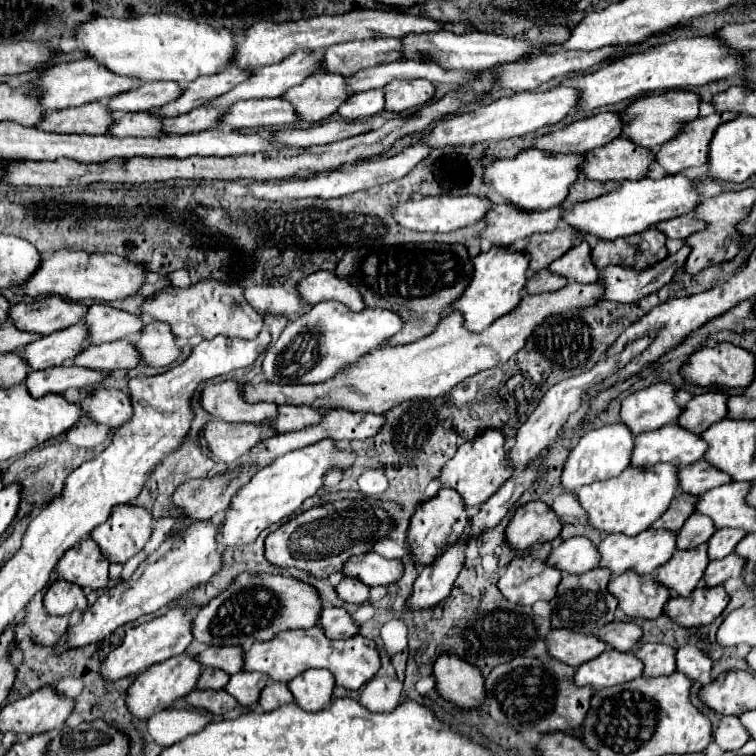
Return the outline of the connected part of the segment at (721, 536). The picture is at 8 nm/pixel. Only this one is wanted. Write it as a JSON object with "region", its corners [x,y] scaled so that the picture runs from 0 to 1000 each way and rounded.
{"region":[[[952,698],[944,704],[944,709],[937,717],[937,733],[939,741],[952,741],[971,730],[974,720],[987,709],[987,704],[979,704],[979,698]]]}

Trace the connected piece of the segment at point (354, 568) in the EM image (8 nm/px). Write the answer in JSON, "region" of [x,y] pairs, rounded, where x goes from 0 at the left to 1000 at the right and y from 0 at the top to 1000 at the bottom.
{"region":[[[497,730],[468,735],[455,746],[455,759],[479,767],[487,775],[513,775],[532,765],[532,741],[513,741]]]}

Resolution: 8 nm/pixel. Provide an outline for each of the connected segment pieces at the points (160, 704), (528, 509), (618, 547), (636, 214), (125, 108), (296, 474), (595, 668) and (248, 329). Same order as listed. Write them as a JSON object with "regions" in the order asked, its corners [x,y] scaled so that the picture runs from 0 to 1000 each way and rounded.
{"regions":[[[[243,862],[243,868],[228,868],[228,873],[217,873],[217,878],[201,878],[201,884],[196,884],[196,889],[188,889],[180,897],[180,902],[172,907],[167,923],[169,939],[180,950],[198,950],[201,944],[228,934],[233,923],[249,921],[249,915],[259,910],[265,889],[267,889],[265,876],[254,873],[254,865],[249,862]]],[[[696,664],[683,672],[672,698],[669,717],[685,730],[693,730],[706,717],[728,717],[743,701],[741,683],[720,664]]],[[[857,698],[852,704],[847,704],[847,709],[820,709],[820,706],[804,706],[794,722],[794,746],[791,749],[799,749],[804,754],[810,754],[812,762],[817,762],[820,757],[828,757],[828,754],[839,754],[844,757],[847,762],[852,759],[862,759],[868,751],[873,751],[876,746],[881,746],[892,728],[894,728],[894,704],[889,701],[878,701],[878,698]]],[[[905,230],[878,233],[873,238],[849,235],[841,241],[823,241],[817,251],[810,251],[788,265],[775,265],[767,270],[754,270],[743,280],[743,291],[759,302],[765,312],[788,312],[791,317],[812,317],[823,312],[836,312],[841,307],[852,307],[854,302],[886,291],[902,283],[915,283],[921,270],[926,267],[926,257],[921,254],[921,241],[907,235]]],[[[190,108],[185,116],[143,132],[153,148],[198,148],[230,135],[243,116],[235,108]]],[[[426,582],[421,587],[365,606],[357,616],[341,622],[333,630],[333,635],[310,653],[291,696],[288,720],[294,722],[333,720],[349,698],[370,690],[373,685],[386,683],[389,675],[394,675],[405,659],[415,656],[421,646],[426,646],[426,630],[434,622],[452,624],[460,616],[466,616],[466,611],[468,611],[468,601],[444,595],[442,582]]],[[[804,857],[794,868],[778,873],[767,884],[762,884],[759,902],[765,907],[783,905],[788,913],[825,905],[831,899],[839,899],[849,892],[852,878],[844,873],[836,862],[817,862],[812,857]]],[[[265,370],[251,381],[222,378],[193,394],[185,410],[204,423],[225,429],[233,447],[254,447],[265,442],[270,450],[280,450],[283,444],[294,442],[304,447],[333,450],[349,431],[349,421],[325,399],[323,384],[312,376],[296,376],[288,370]]]]}

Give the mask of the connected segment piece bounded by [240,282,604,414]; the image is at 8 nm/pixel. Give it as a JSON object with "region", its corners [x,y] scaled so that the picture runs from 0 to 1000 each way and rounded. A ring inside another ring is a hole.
{"region":[[[754,373],[751,378],[728,389],[709,389],[709,392],[696,389],[677,413],[659,421],[648,434],[643,434],[635,442],[624,442],[614,434],[608,413],[593,413],[587,423],[582,423],[582,429],[577,431],[577,439],[545,455],[500,460],[487,471],[476,474],[471,481],[455,487],[455,492],[447,492],[442,503],[423,505],[423,508],[394,508],[394,511],[373,511],[360,505],[344,505],[344,508],[328,505],[317,516],[323,519],[325,524],[323,529],[328,532],[362,532],[368,537],[405,534],[426,545],[455,540],[466,545],[508,548],[519,542],[524,534],[532,534],[537,529],[587,524],[587,519],[593,519],[611,503],[627,497],[630,492],[672,479],[688,460],[693,460],[696,447],[722,418],[749,413],[754,407],[775,407],[778,402],[783,405],[794,399],[796,386],[799,381],[794,373],[786,376]],[[479,492],[481,492],[481,503],[479,503]]]}

